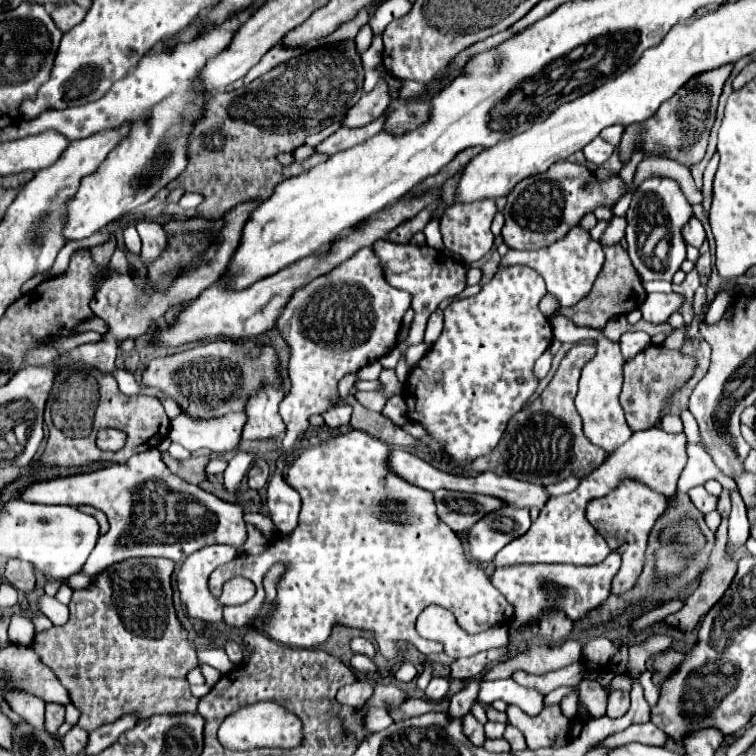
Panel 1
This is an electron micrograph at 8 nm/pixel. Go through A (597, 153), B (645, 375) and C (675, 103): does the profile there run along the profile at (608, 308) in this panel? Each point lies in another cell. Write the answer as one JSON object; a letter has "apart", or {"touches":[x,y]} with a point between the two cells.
{"A":"apart","B":"apart","C":"apart"}

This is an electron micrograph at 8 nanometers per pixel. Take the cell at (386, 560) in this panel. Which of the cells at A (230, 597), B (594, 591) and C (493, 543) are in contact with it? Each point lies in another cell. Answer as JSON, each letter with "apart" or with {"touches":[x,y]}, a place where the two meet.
{"A":{"touches":[234,577]},"B":{"touches":[505,598]},"C":{"touches":[470,554]}}

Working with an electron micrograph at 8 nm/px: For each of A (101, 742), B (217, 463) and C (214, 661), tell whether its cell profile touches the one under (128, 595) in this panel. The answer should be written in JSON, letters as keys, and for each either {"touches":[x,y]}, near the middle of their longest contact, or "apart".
{"A":{"touches":[115,720]},"B":"apart","C":{"touches":[197,656]}}

